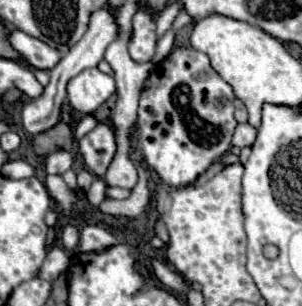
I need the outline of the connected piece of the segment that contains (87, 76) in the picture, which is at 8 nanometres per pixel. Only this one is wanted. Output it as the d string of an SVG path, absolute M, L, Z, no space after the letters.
M97 67L81 71L67 85L67 99L75 111L81 115L93 113L115 93L115 81L111 75L99 71Z

